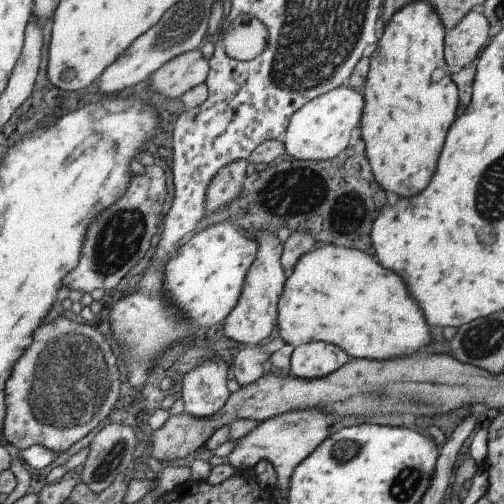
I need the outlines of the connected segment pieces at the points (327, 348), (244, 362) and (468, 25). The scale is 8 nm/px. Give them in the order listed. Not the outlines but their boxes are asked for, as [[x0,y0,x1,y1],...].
[[291,342,348,380],[232,345,272,387],[444,9,490,73]]

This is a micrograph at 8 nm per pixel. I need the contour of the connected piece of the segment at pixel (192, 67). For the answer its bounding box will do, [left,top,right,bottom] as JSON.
[150,49,212,98]

